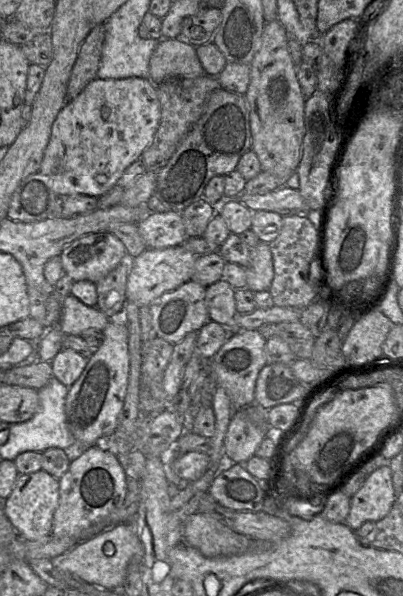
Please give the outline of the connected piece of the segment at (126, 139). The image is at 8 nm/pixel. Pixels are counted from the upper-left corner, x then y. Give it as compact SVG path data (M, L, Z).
M96 77L73 99L67 100L58 112L39 172L50 179L50 187L56 195L83 194L99 198L117 184L129 165L141 158L144 150L153 141L160 118L156 85L150 79Z

